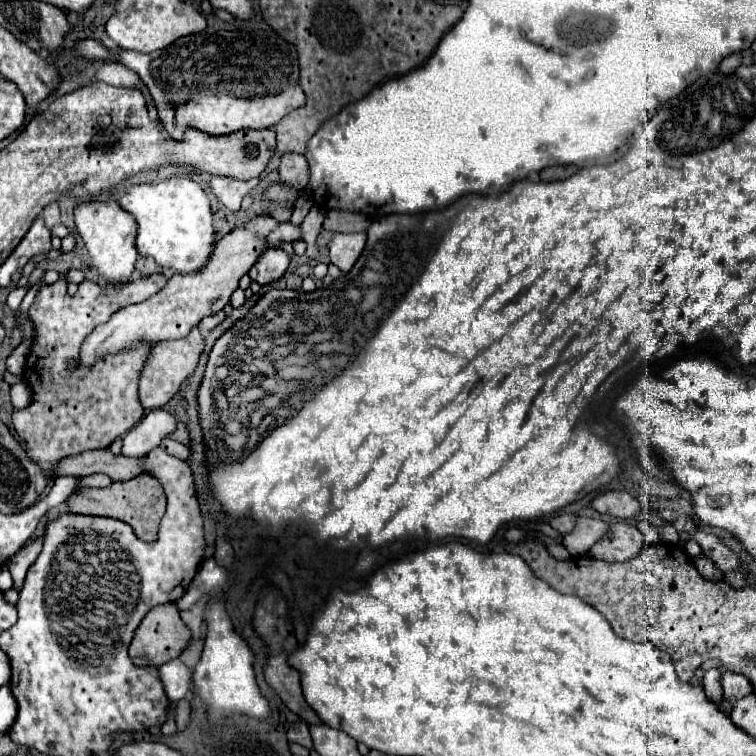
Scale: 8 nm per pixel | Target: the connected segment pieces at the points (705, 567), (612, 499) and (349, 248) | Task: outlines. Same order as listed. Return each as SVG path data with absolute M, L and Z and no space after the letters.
M699 556L699 566L697 566L697 570L699 570L699 574L703 576L703 578L707 578L707 580L721 580L723 578L723 572L707 558L707 556Z
M611 490L611 492L597 496L591 502L591 506L599 514L609 514L609 516L615 516L621 520L635 518L643 512L643 504L635 496L631 496L629 492L619 492L619 490Z
M335 232L329 240L329 258L335 266L339 266L343 272L349 272L353 264L357 262L359 254L363 252L367 234L357 232L357 234L341 234Z

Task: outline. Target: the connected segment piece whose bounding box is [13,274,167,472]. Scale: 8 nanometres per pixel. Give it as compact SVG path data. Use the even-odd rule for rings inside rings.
M153 274L149 278L141 278L137 282L121 284L121 286L99 286L95 282L83 280L79 284L79 290L75 296L67 294L68 283L58 279L51 286L41 286L35 302L29 310L29 318L35 326L35 342L31 348L31 354L27 358L27 368L33 372L29 378L29 372L25 372L25 378L31 384L33 390L33 402L23 408L15 410L13 414L13 426L15 432L19 434L21 440L27 444L27 454L39 462L39 466L47 472L51 470L61 458L71 456L71 454L81 454L87 450L95 448L107 448L117 436L123 436L127 430L131 430L145 414L145 410L139 404L137 398L137 380L139 380L139 370L143 368L143 362L151 350L149 344L135 344L129 352L121 352L119 356L107 356L105 362L97 362L93 368L83 368L77 366L73 372L67 370L67 360L79 360L79 346L89 336L97 324L103 324L111 318L111 314L127 304L135 304L141 300L147 300L149 296L157 294L163 286L167 284L167 278L163 274Z

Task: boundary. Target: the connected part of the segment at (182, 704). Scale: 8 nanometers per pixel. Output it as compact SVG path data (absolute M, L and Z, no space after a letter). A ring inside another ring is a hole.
M179 700L175 704L177 704L177 726L179 726L179 730L183 730L187 726L187 722L189 722L191 704L187 700Z

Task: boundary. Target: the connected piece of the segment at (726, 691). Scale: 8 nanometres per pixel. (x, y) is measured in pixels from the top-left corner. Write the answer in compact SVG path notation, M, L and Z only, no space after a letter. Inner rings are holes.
M731 670L721 672L721 684L723 684L723 696L731 698L731 700L743 698L753 692L751 682L747 682L747 678L743 678L741 674L735 674Z

